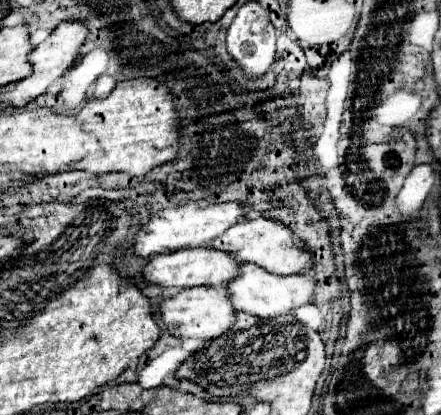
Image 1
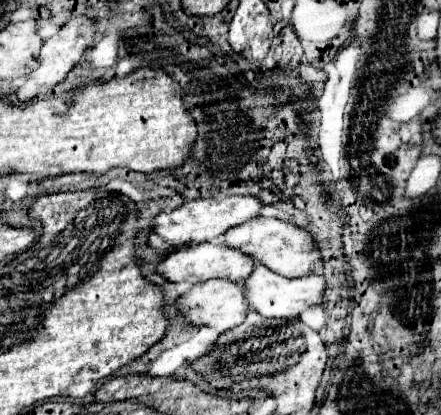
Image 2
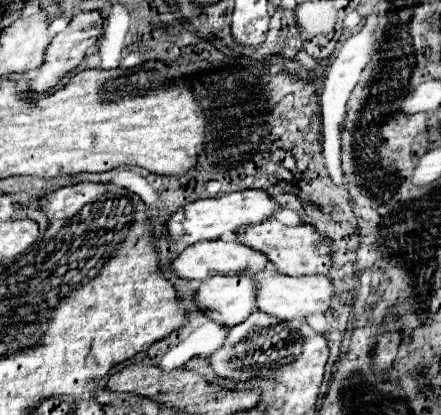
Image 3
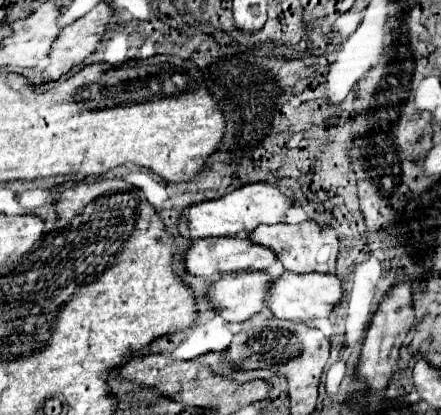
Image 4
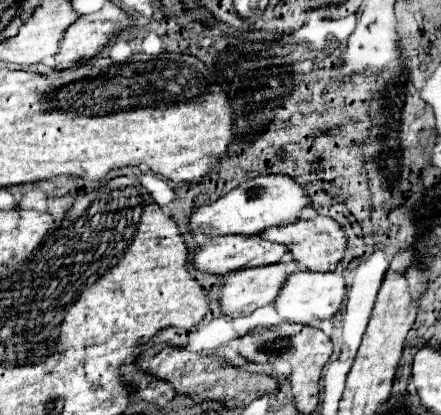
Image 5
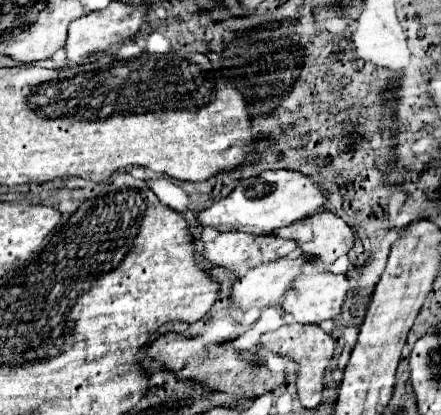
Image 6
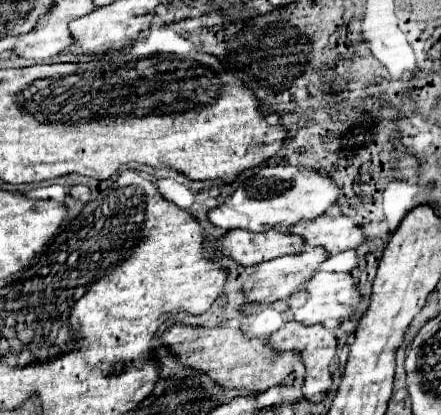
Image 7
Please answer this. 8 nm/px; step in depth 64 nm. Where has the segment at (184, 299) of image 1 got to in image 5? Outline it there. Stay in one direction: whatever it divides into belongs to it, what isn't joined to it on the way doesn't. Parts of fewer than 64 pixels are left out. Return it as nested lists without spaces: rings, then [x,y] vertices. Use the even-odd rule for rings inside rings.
[[[286,262],[226,274],[220,294],[222,312],[238,318],[250,314],[260,306],[272,304],[276,300],[276,294],[280,294],[280,288],[284,286],[288,274],[290,272]]]

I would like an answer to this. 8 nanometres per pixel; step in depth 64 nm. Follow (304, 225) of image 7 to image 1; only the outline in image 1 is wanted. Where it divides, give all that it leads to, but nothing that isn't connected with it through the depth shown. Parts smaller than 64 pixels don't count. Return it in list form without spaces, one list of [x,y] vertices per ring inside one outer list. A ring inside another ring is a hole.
[[[256,218],[256,220],[244,220],[242,224],[234,224],[232,228],[228,228],[228,232],[218,236],[212,242],[212,246],[236,254],[240,262],[252,262],[280,276],[302,274],[304,270],[312,270],[314,266],[312,254],[304,246],[294,244],[294,232],[288,226],[284,226],[280,220],[272,220],[272,218]]]

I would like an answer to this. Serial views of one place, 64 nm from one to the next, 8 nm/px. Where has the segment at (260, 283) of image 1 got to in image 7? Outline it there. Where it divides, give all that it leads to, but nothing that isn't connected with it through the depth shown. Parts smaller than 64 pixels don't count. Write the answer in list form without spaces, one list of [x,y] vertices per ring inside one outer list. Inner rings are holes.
[[[318,272],[308,284],[304,284],[300,290],[296,290],[290,296],[290,310],[294,314],[294,320],[310,326],[310,324],[322,324],[330,318],[336,318],[336,320],[348,318],[356,312],[360,302],[362,302],[362,294],[350,274]]]

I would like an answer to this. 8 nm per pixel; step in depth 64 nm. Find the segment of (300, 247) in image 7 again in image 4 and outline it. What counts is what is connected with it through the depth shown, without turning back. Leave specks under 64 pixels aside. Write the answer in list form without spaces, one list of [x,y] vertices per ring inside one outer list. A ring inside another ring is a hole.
[[[204,238],[192,244],[186,254],[186,270],[196,276],[210,278],[214,274],[228,274],[228,272],[242,272],[242,270],[256,270],[268,272],[278,277],[285,269],[276,255],[269,248],[260,248],[260,244],[252,244],[248,238]]]

